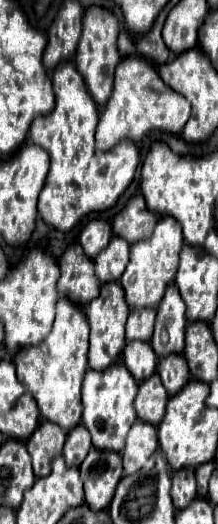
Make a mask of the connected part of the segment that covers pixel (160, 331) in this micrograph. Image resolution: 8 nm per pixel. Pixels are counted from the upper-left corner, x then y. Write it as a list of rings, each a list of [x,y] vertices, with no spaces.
[[[171,283],[165,289],[165,295],[157,305],[157,319],[155,319],[155,329],[153,329],[153,337],[151,337],[153,351],[159,357],[169,355],[171,351],[181,353],[185,325],[187,325],[185,303],[183,303],[175,283]]]

